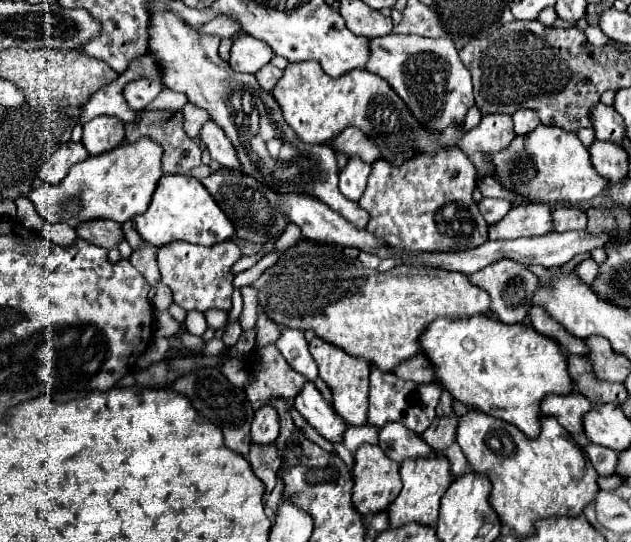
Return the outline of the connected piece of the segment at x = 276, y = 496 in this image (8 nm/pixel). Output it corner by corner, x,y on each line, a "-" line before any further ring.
277,476
276,478
277,484
272,492
268,495
266,504
270,506
275,512
276,509
282,500
282,492
284,489
284,483
281,476

